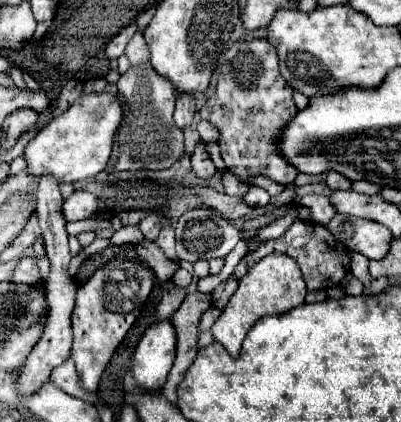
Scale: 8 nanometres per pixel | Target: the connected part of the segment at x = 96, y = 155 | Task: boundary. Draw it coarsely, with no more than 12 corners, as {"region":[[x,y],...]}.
{"region":[[80,96],[24,148],[32,180],[104,170],[122,108]]}

